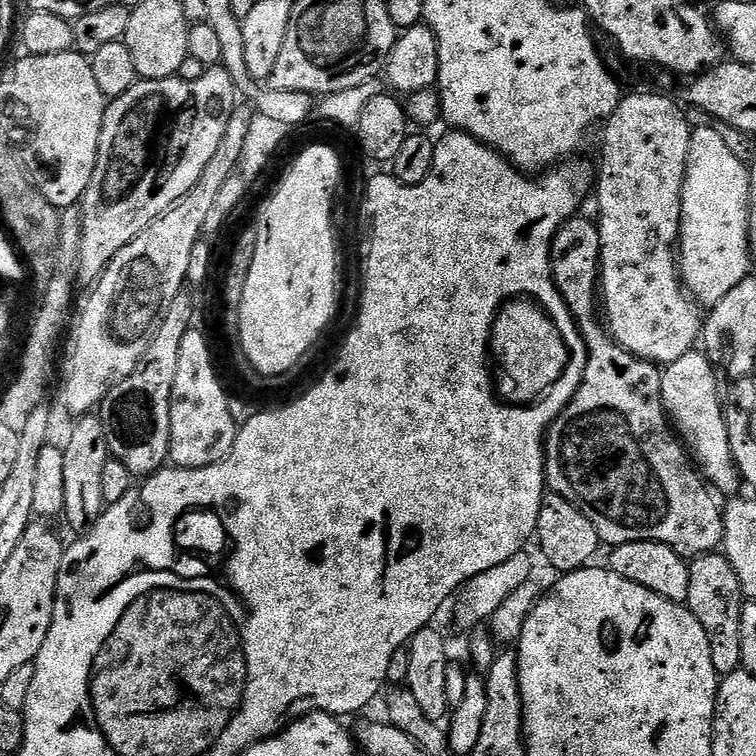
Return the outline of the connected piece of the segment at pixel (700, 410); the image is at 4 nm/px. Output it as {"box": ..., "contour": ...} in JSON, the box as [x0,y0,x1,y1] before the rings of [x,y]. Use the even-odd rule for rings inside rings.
{"box":[661,349,742,495],"contour":[[[692,349],[675,362],[665,365],[661,373],[664,410],[669,416],[673,429],[680,436],[693,463],[705,481],[715,490],[735,495],[742,488],[740,471],[730,450],[729,432],[724,420],[723,401],[720,400],[718,384],[713,366],[707,355],[699,349]]]}

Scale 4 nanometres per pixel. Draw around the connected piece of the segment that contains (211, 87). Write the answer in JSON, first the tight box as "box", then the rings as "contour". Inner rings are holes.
{"box":[76,66,238,286],"contour":[[[212,66],[207,69],[204,76],[196,81],[184,81],[176,76],[171,76],[165,80],[137,79],[136,84],[130,86],[130,90],[126,90],[126,94],[122,94],[105,107],[104,117],[102,118],[102,134],[98,138],[94,178],[90,178],[90,186],[86,186],[84,199],[78,205],[81,220],[81,252],[76,275],[81,285],[82,283],[85,286],[95,284],[96,280],[106,270],[106,266],[114,258],[114,254],[118,254],[118,250],[122,250],[122,246],[126,246],[134,237],[142,234],[142,230],[146,230],[163,212],[173,208],[195,186],[198,178],[202,178],[202,170],[206,170],[206,162],[210,162],[210,158],[214,158],[214,150],[218,150],[218,142],[222,142],[222,134],[226,134],[226,126],[230,122],[232,111],[237,106],[238,93],[230,74],[226,74],[223,66]]]}

